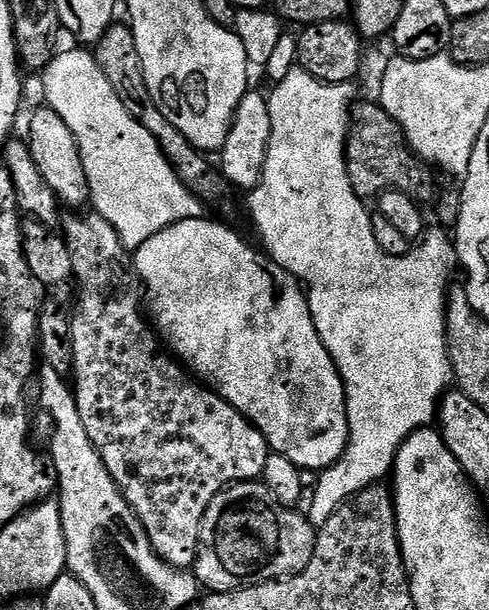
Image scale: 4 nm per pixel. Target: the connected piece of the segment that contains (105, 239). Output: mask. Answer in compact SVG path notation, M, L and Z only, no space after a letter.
M86 212L68 213L70 215L67 218L65 215L64 221L60 226L60 233L66 239L68 252L72 256L72 268L74 269L74 277L76 279L76 305L73 307L70 320L70 339L72 340L72 352L74 353L72 389L74 399L76 400L76 408L80 408L80 420L84 420L84 432L88 432L88 440L92 440L92 444L100 452L104 464L108 468L114 482L122 490L126 502L133 507L139 520L144 524L152 540L154 550L170 566L190 568L198 561L200 528L204 520L204 512L208 512L208 504L212 504L212 500L221 490L226 489L227 486L235 482L249 482L261 479L264 472L264 464L272 451L266 444L265 436L235 406L228 404L228 400L224 400L211 387L191 377L167 353L163 343L160 341L159 335L152 329L151 323L147 321L143 311L140 309L144 302L144 287L142 279L138 276L138 271L134 269L134 259L131 251L127 250L126 245L122 243L122 238L116 232L116 228L112 228L112 224L104 216L97 212L89 212L90 214L82 213Z

